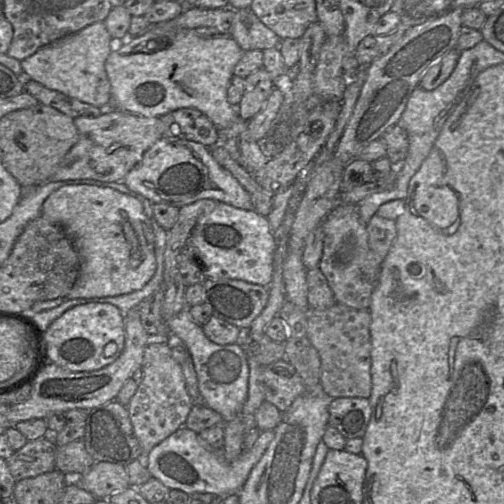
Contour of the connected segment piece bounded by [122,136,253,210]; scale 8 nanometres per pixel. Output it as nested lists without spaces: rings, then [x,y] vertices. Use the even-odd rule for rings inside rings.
[[[163,136],[143,155],[122,180],[154,203],[167,203],[178,208],[201,199],[213,199],[236,208],[253,210],[250,194],[213,158],[210,148],[186,139]]]

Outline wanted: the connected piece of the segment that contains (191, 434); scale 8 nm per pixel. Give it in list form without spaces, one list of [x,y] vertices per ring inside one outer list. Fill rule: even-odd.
[[[183,426],[150,451],[146,460],[147,467],[152,477],[169,489],[179,489],[189,495],[195,492],[210,493],[221,499],[233,494],[239,496],[249,473],[274,436],[274,430],[261,431],[250,450],[243,451],[233,462],[227,462],[220,452],[204,445],[198,433]]]

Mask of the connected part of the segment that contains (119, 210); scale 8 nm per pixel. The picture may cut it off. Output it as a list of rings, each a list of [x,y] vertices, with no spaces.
[[[66,185],[44,201],[42,216],[64,228],[79,255],[79,274],[67,300],[128,294],[143,288],[154,275],[155,237],[139,199],[111,188]]]

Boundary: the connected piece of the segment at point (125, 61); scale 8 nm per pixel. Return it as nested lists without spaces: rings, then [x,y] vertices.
[[[153,28],[140,36],[127,37],[126,40],[115,41],[115,47],[107,57],[104,65],[108,80],[111,85],[111,95],[113,99],[113,104],[118,106],[118,109],[122,109],[124,111],[145,117],[161,117],[166,113],[169,113],[171,111],[180,108],[195,108],[201,111],[202,113],[204,113],[208,117],[208,119],[214,124],[214,126],[218,131],[228,128],[240,118],[238,116],[236,107],[230,105],[230,103],[227,100],[227,90],[231,82],[231,79],[233,77],[234,68],[243,55],[243,50],[230,35],[203,37],[197,35],[194,31],[188,29],[184,29],[184,32],[186,32],[186,36],[181,36],[181,34],[163,34],[163,33],[168,33],[168,30],[183,30],[183,29]]]

